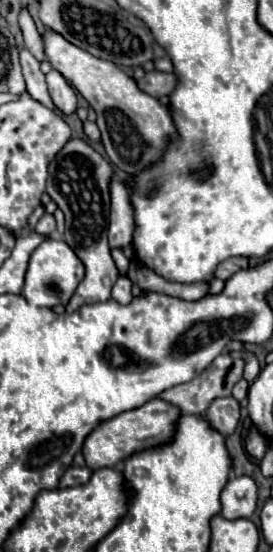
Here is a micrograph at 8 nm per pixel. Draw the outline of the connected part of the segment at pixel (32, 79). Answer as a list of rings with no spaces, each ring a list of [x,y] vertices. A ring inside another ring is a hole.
[[[23,49],[21,51],[21,67],[23,67],[23,77],[25,77],[25,83],[27,83],[27,91],[33,99],[37,99],[39,103],[47,105],[49,109],[55,109],[53,101],[51,101],[51,95],[47,91],[47,83],[45,83],[45,75],[41,73],[39,69],[39,61],[27,51]]]

